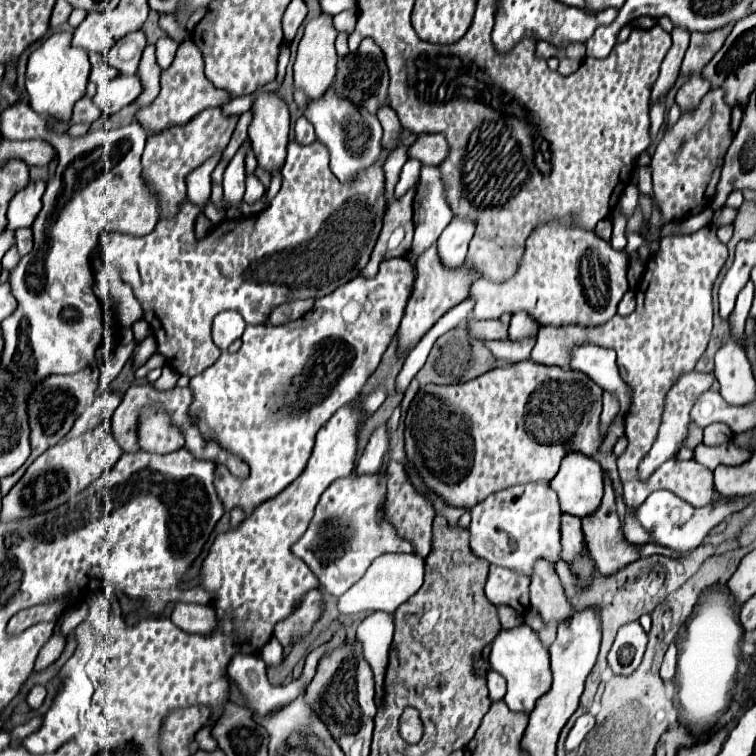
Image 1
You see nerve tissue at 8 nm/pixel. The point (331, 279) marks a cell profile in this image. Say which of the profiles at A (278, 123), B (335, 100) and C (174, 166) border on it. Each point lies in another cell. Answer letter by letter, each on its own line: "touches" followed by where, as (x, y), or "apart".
A: touches (286, 154)
B: touches (335, 174)
C: touches (175, 213)

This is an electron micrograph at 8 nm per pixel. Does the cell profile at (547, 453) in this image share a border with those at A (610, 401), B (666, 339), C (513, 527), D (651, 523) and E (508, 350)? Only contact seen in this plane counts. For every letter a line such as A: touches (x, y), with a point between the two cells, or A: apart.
A: touches (601, 413)
B: touches (549, 365)
C: touches (507, 487)
D: apart
E: touches (518, 362)

